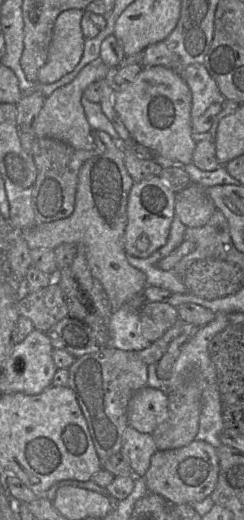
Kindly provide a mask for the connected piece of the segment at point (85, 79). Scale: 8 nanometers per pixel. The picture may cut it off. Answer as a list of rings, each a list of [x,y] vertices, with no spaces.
[[[100,58],[86,64],[71,82],[55,89],[45,97],[42,107],[32,123],[33,133],[38,137],[59,140],[74,149],[84,149],[87,143],[92,142],[92,129],[85,118],[81,105],[83,91],[92,82],[109,78],[112,70]]]

